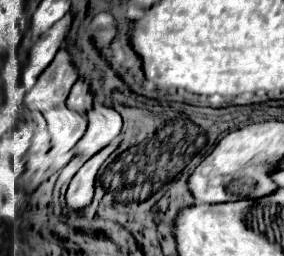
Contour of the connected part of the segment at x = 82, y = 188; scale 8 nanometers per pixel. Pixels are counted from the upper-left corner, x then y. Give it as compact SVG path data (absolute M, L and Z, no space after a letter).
M114 139L110 145L106 145L102 151L98 151L94 157L90 157L84 167L74 175L74 179L70 181L68 193L66 193L66 203L70 209L82 209L86 207L92 197L94 197L94 185L96 185L96 177L100 167L104 165L104 161L120 147L120 139Z

